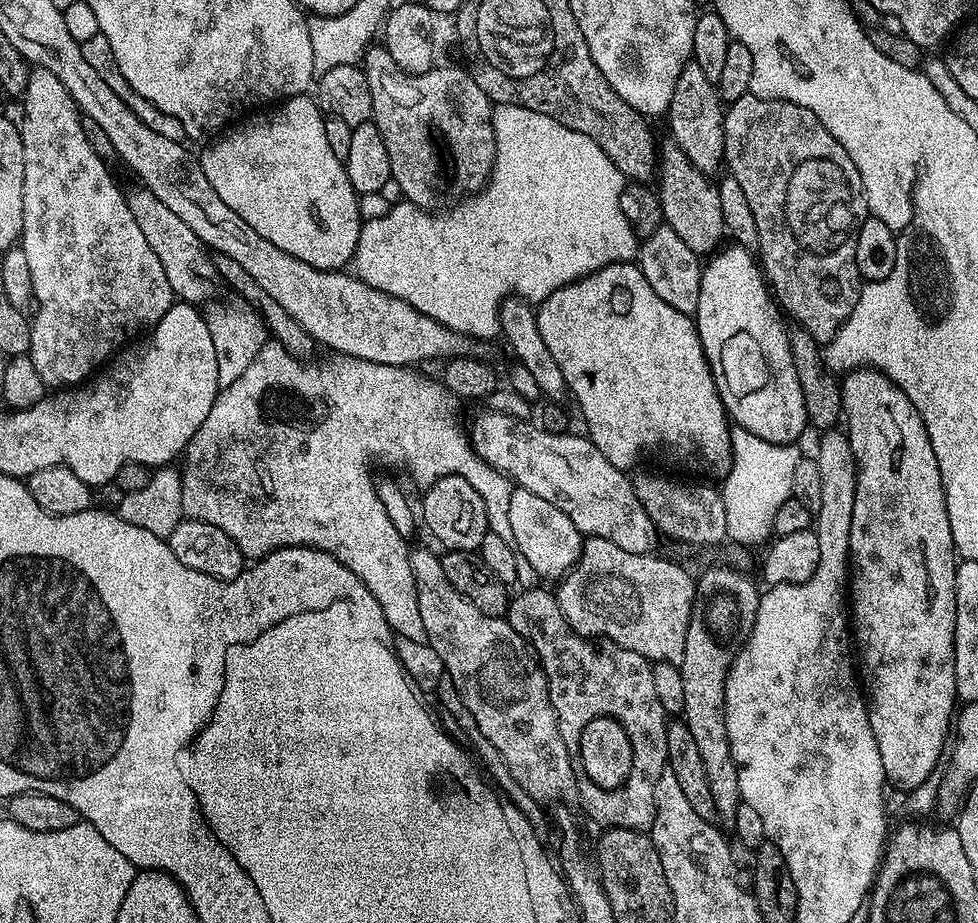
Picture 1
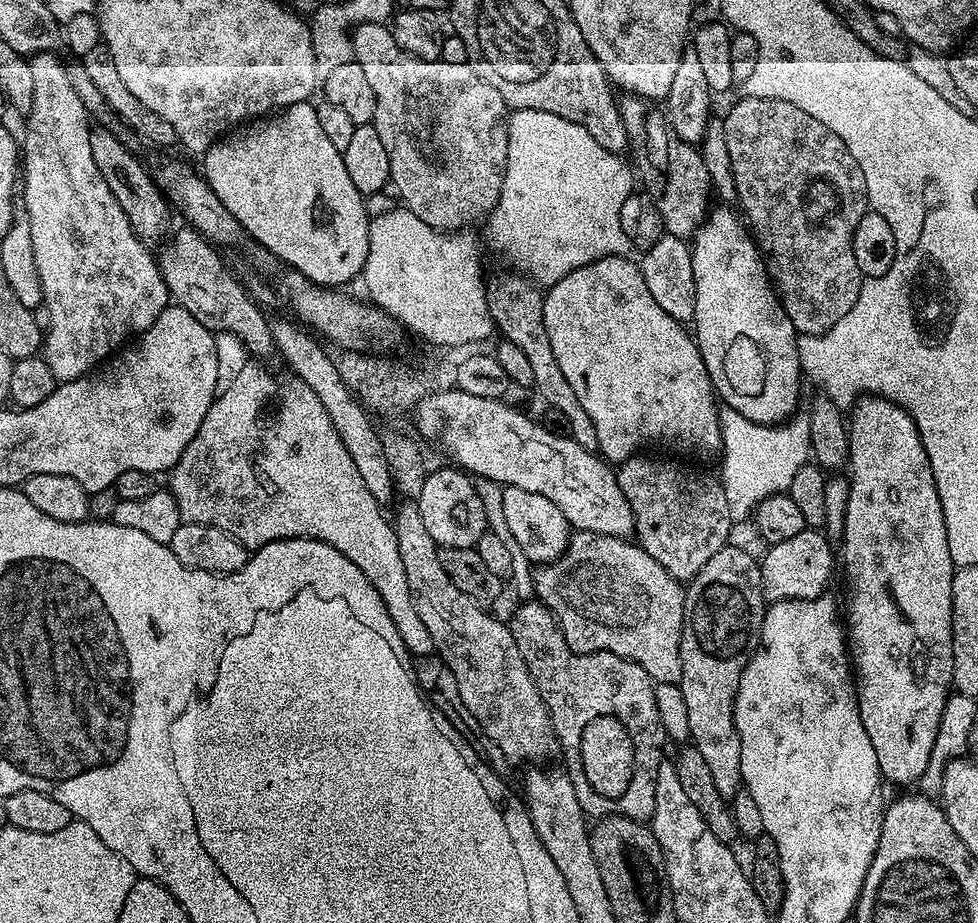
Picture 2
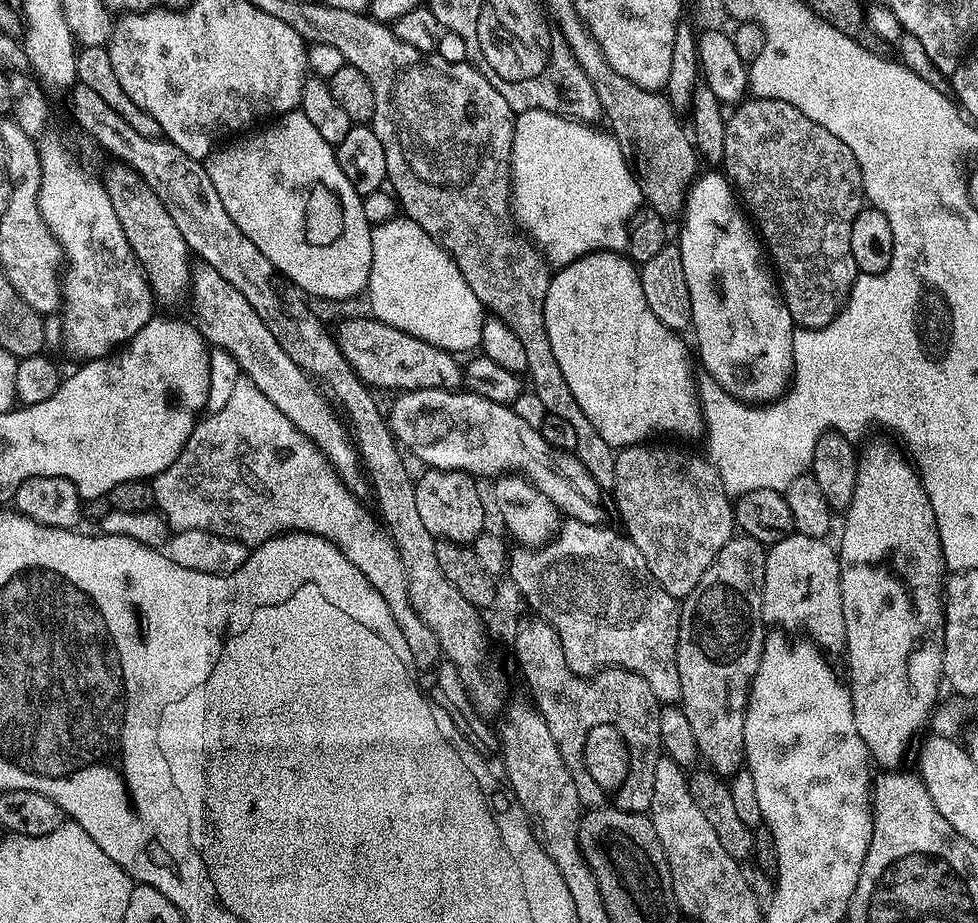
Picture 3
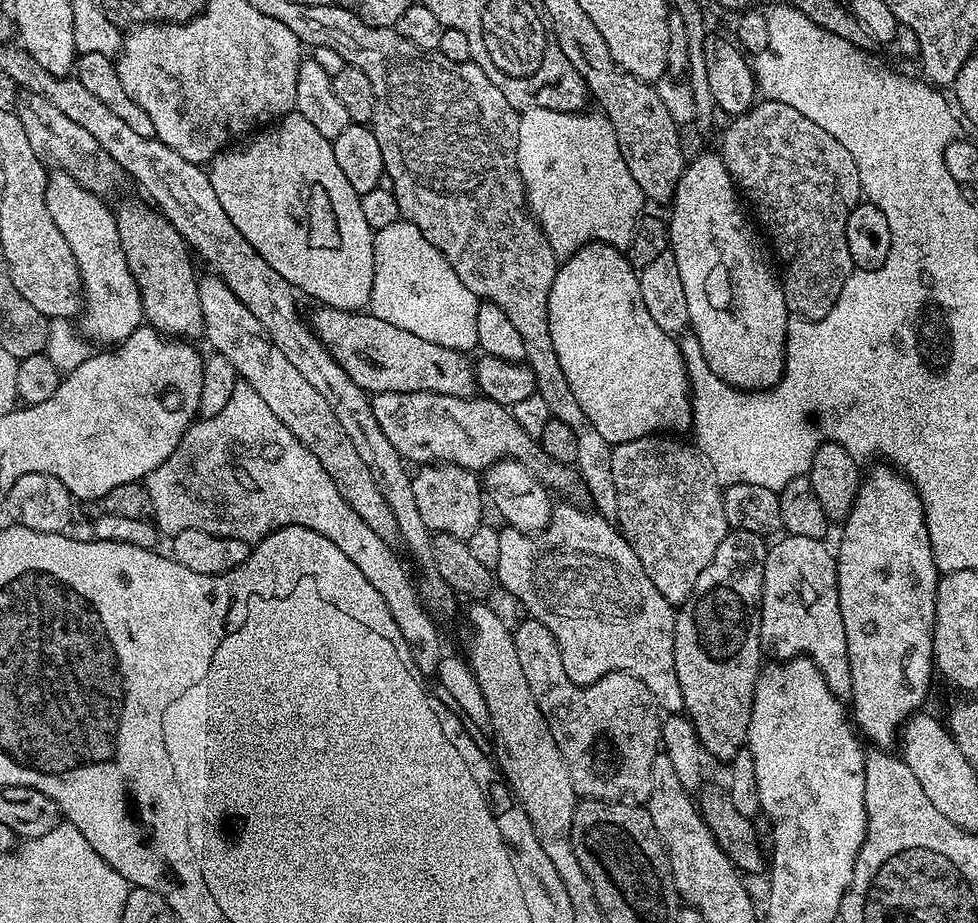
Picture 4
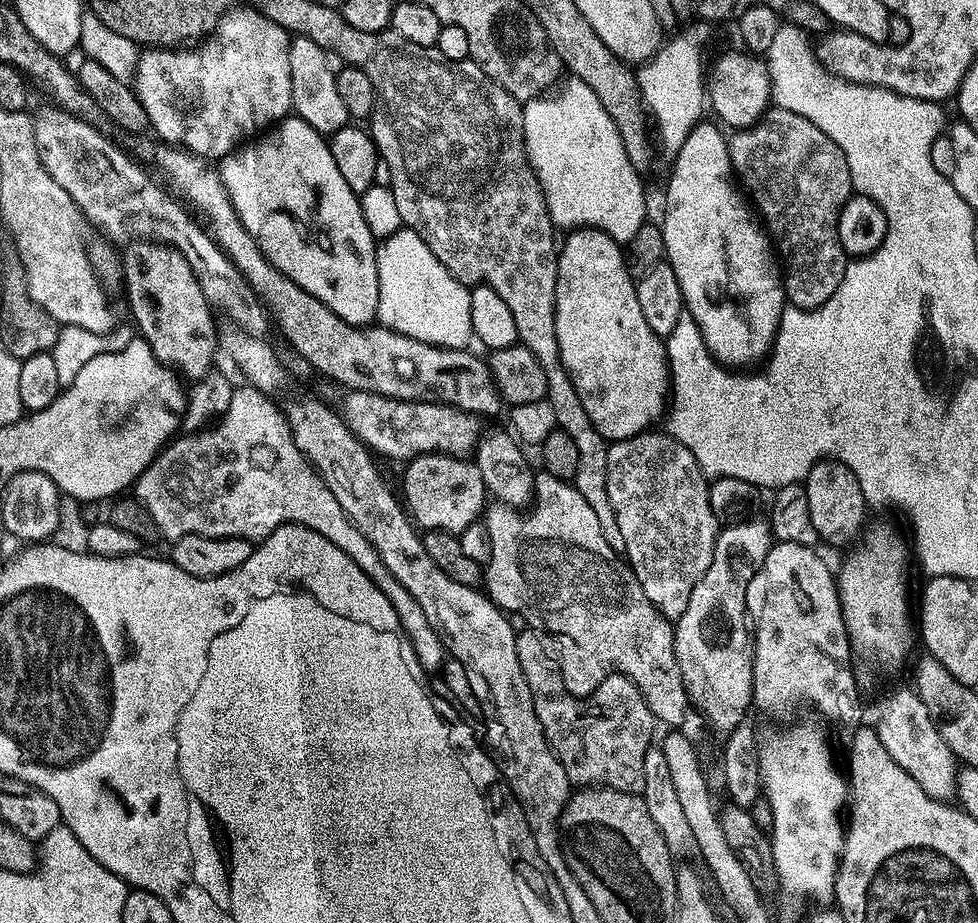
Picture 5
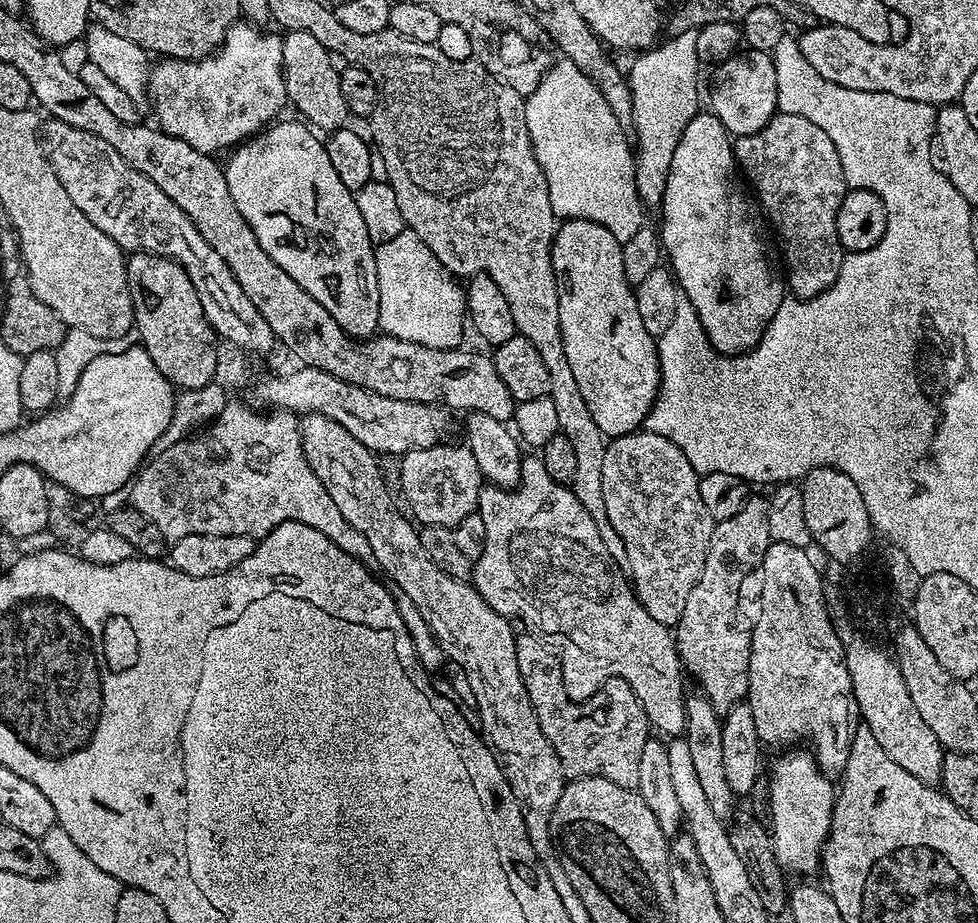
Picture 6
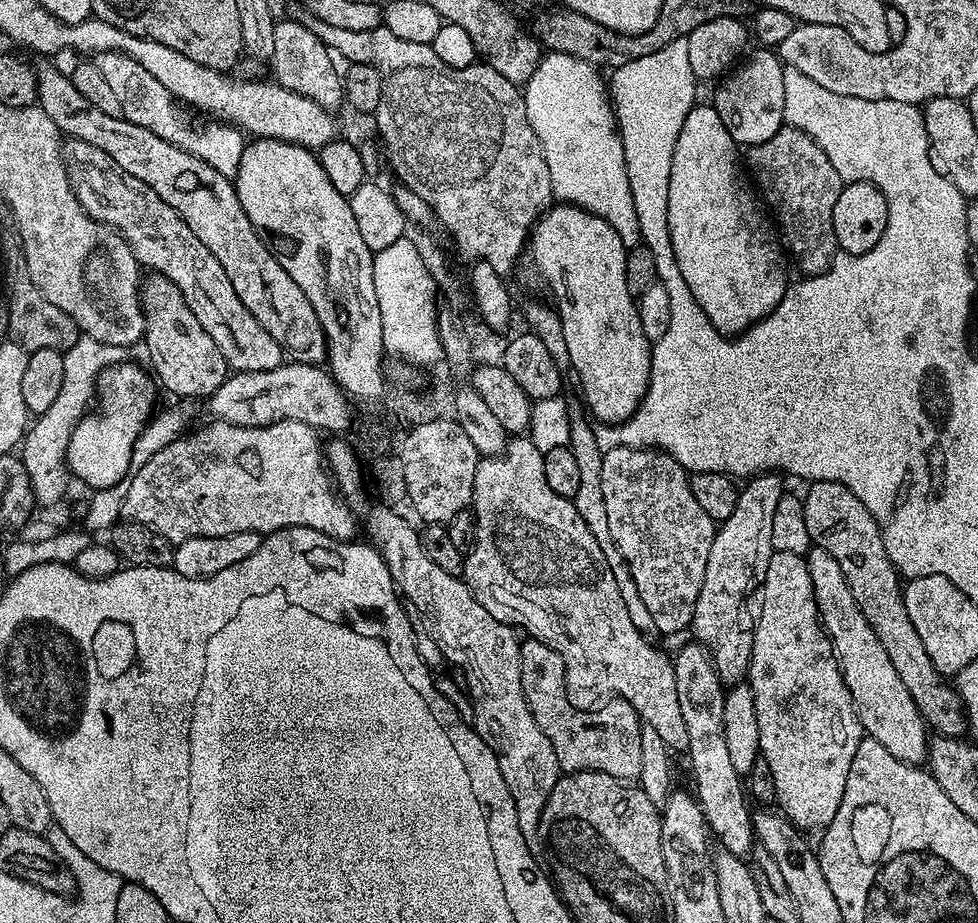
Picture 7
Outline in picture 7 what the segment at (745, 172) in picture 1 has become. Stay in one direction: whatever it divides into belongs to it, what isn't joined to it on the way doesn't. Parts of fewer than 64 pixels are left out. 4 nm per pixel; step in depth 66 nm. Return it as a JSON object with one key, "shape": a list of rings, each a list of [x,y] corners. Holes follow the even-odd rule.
{"shape":[[[785,126],[774,134],[774,138],[751,145],[747,152],[747,171],[778,225],[779,235],[791,259],[792,256],[796,259],[805,277],[828,271],[838,254],[834,205],[838,202],[838,194],[844,188],[845,181],[840,179],[838,170],[834,170],[834,162],[826,158],[826,150],[822,150],[822,146],[818,146],[810,134]]]}

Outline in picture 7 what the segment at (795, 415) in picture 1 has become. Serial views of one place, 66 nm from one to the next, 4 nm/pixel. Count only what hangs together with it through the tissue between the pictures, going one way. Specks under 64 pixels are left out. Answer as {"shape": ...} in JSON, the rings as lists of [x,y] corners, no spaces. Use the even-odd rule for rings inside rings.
{"shape":[[[697,103],[690,114],[686,114],[686,122],[682,122],[678,142],[674,145],[668,211],[674,258],[682,278],[686,278],[686,286],[690,286],[690,294],[694,294],[698,306],[702,306],[712,325],[723,335],[733,338],[766,319],[778,302],[782,302],[790,286],[788,272],[784,269],[786,252],[778,239],[773,217],[749,177],[742,171],[742,160],[736,157],[736,152],[738,145],[734,138],[730,138],[730,130],[722,126],[716,107],[711,103]]]}

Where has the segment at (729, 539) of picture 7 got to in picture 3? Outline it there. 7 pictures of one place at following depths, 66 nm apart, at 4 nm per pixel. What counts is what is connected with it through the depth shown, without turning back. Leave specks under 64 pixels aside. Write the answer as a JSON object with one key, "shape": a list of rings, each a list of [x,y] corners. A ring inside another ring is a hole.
{"shape":[[[745,534],[733,535],[732,539],[726,542],[726,546],[722,546],[722,550],[718,550],[718,554],[714,558],[714,562],[706,570],[706,574],[702,574],[702,578],[698,578],[698,586],[694,586],[694,590],[690,590],[690,594],[683,597],[680,604],[680,629],[678,630],[678,646],[676,647],[676,661],[678,662],[678,682],[682,682],[682,690],[680,691],[679,707],[684,709],[686,719],[690,722],[690,727],[694,729],[694,742],[700,751],[699,759],[705,760],[707,767],[715,772],[721,778],[731,778],[745,767],[744,763],[744,715],[746,714],[746,706],[748,705],[748,691],[752,685],[754,674],[760,665],[760,655],[764,649],[764,637],[766,635],[766,621],[762,614],[762,590],[764,589],[764,567],[766,566],[766,548],[754,538]]]}

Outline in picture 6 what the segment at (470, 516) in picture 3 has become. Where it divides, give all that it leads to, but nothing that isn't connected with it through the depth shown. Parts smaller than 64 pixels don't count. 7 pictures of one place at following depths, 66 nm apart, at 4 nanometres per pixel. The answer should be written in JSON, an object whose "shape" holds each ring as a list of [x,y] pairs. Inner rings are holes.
{"shape":[[[441,442],[429,448],[415,448],[399,457],[400,488],[404,491],[405,502],[408,503],[409,509],[407,508],[407,511],[417,525],[425,526],[433,524],[434,526],[453,529],[464,518],[469,516],[471,512],[479,509],[482,477],[478,470],[478,462],[474,458],[474,454],[466,446],[460,445],[459,448],[456,444],[448,443]]]}

